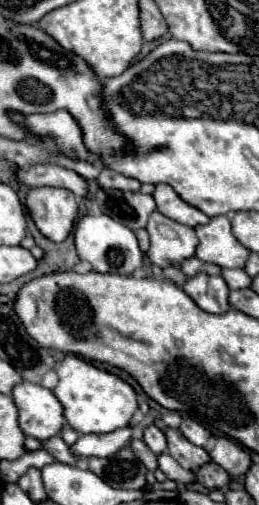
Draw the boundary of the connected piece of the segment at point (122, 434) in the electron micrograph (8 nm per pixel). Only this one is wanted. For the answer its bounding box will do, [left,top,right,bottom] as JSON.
[72,429,132,457]

